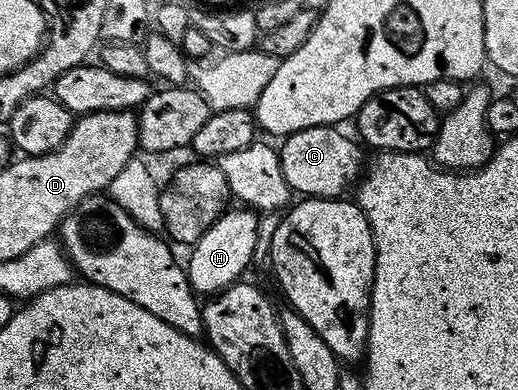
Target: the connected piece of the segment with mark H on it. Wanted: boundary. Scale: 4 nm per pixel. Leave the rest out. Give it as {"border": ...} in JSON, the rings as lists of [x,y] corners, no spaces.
{"border":[[[247,206],[235,207],[229,207],[221,213],[196,243],[191,245],[189,252],[192,253],[186,259],[186,271],[192,290],[197,294],[215,294],[229,288],[243,277],[240,275],[247,270],[248,263],[253,263],[261,217]]]}

